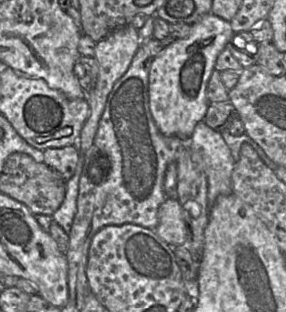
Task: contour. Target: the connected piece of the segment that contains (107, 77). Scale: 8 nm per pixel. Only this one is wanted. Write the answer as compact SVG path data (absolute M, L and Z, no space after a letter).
M131 24L120 27L110 32L105 38L96 42L94 57L98 62L99 71L95 86L87 93L86 101L89 105L89 116L85 121L79 136L80 153L85 153L92 145L99 121L105 109L108 96L113 89L114 84L128 70L131 61L141 46L141 40L138 35L138 29Z

